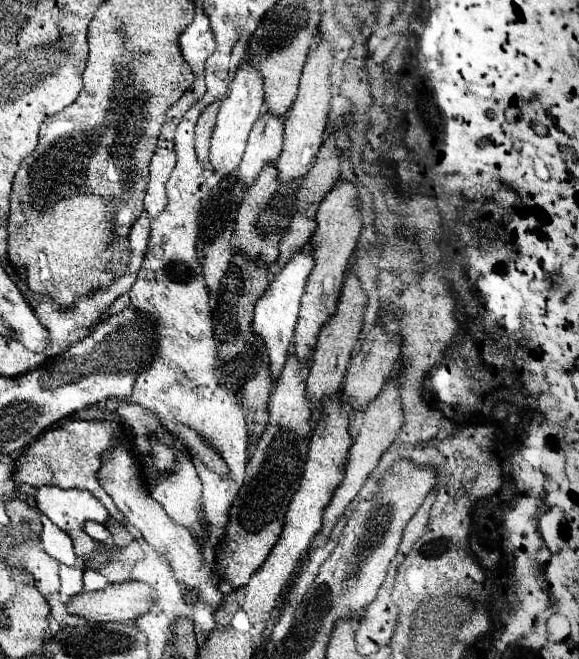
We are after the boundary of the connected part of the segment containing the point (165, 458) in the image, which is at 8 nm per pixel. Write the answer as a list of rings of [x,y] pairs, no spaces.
[[[158,439],[152,441],[154,443],[154,465],[160,471],[174,471],[176,463],[174,463],[174,455],[168,447],[164,447],[162,443],[158,443]]]

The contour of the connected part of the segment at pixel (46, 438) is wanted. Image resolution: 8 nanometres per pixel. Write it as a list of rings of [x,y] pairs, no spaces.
[[[68,419],[60,427],[42,433],[26,451],[20,455],[18,465],[14,469],[18,483],[28,483],[32,487],[54,485],[60,489],[84,489],[90,491],[107,509],[110,515],[112,498],[100,487],[97,471],[100,467],[102,451],[112,443],[114,435],[122,431],[120,423],[106,421],[82,421]]]

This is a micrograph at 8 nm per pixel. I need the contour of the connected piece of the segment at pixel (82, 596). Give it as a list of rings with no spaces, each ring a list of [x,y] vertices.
[[[108,583],[98,591],[82,591],[66,603],[68,613],[88,621],[130,623],[140,613],[148,611],[152,591],[144,583]]]

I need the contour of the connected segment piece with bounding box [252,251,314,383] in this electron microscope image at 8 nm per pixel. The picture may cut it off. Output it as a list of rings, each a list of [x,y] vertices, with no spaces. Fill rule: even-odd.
[[[300,251],[296,253],[274,277],[274,281],[270,283],[270,289],[264,293],[264,297],[258,299],[258,305],[254,309],[254,321],[252,321],[252,331],[260,337],[262,345],[264,345],[264,353],[268,357],[268,371],[272,381],[278,381],[278,375],[288,359],[288,351],[290,351],[290,343],[294,337],[294,327],[296,327],[296,319],[298,319],[298,307],[300,307],[300,297],[304,293],[304,283],[306,277],[310,275],[310,269],[314,267],[312,255],[310,251]]]

